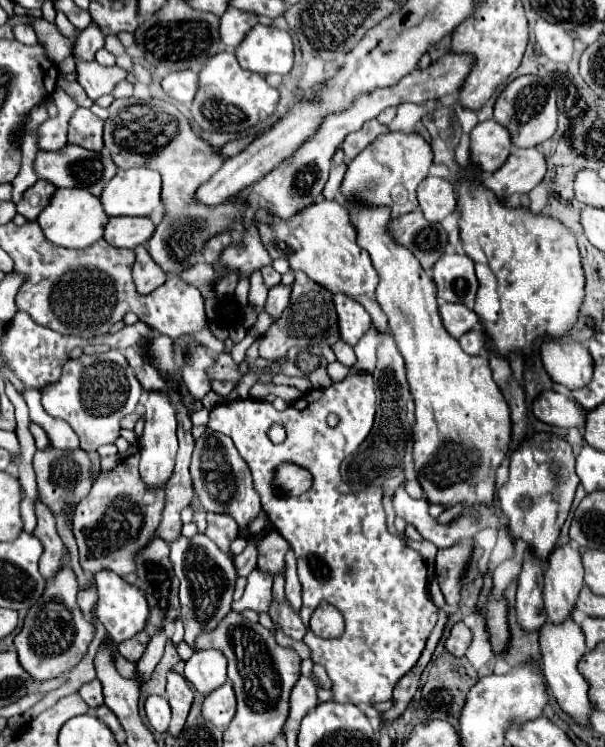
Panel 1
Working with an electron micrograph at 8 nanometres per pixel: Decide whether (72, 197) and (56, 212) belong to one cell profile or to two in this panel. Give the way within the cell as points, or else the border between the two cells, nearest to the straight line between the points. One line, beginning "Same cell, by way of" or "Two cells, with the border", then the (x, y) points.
Same cell, by way of (60, 212)

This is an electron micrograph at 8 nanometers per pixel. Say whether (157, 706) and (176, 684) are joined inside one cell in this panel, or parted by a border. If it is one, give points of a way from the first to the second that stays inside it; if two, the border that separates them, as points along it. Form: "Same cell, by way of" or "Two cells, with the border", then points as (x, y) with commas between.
Two cells, with the border (166, 696), (172, 711), (172, 719), (170, 722), (168, 732)

